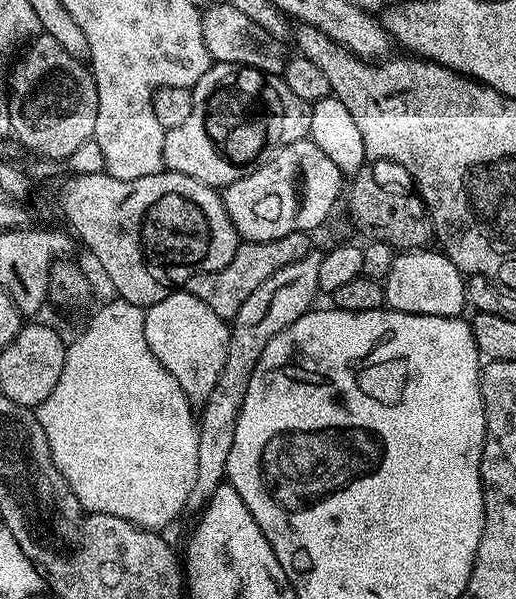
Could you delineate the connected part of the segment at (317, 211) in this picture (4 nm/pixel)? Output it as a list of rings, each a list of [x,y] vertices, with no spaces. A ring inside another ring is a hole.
[[[305,138],[281,149],[277,157],[249,173],[249,177],[233,181],[222,196],[240,240],[264,243],[277,241],[277,237],[289,237],[289,233],[298,231],[314,232],[314,227],[321,226],[330,217],[335,202],[338,199],[340,202],[344,187],[343,172],[310,138]]]

